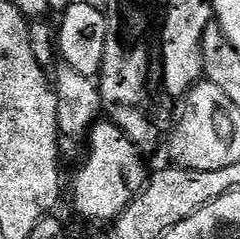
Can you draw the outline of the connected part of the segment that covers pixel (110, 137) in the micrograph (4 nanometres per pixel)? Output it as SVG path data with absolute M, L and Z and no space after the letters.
M100 119L90 126L85 141L91 146L79 174L71 181L71 205L87 221L110 223L127 209L127 205L143 190L149 168L143 162L140 146L134 145L112 121Z

